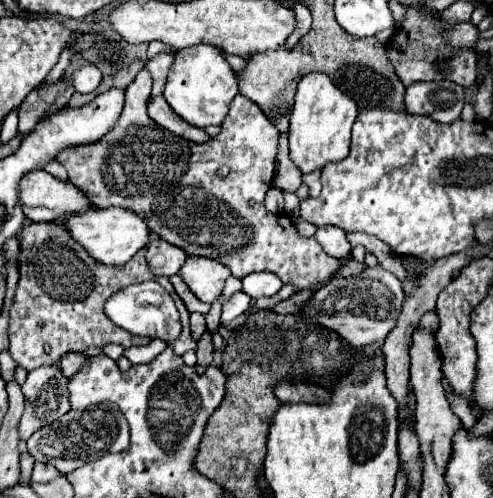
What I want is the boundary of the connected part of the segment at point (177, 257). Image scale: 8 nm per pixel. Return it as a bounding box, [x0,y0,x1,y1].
[147,238,187,276]

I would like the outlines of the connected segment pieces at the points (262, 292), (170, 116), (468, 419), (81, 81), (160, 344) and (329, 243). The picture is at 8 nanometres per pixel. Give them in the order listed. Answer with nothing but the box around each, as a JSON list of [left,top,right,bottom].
[[243,272,283,300],[149,96,209,142],[443,382,477,428],[73,64,103,94],[125,340,167,366],[315,226,351,260]]

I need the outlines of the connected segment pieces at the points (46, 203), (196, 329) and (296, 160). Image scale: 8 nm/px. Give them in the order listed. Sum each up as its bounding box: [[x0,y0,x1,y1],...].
[[19,170,95,222],[191,312,207,340],[289,74,357,174]]

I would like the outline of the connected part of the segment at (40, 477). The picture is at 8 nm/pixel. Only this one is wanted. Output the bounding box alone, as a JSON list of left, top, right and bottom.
[31,464,59,482]

